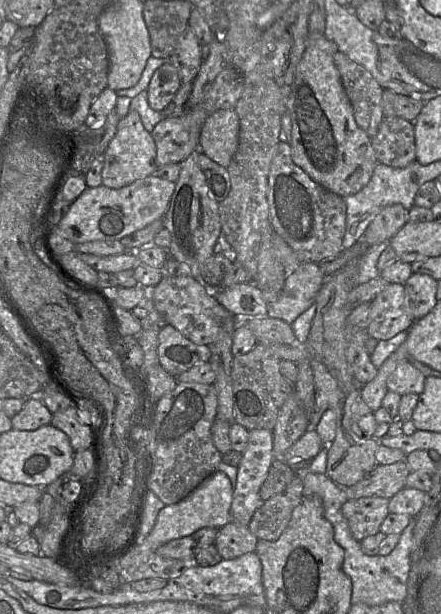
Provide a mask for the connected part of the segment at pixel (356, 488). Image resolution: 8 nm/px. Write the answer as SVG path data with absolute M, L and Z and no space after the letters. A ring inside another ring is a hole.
M406 460L389 465L377 464L363 479L350 487L342 487L348 500L362 497L383 497L391 499L406 487L406 480L411 473Z

